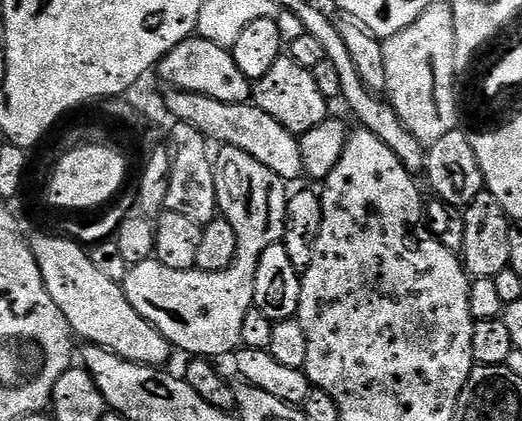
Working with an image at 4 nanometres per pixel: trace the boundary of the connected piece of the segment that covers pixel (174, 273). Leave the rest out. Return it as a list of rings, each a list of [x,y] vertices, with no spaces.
[[[225,146],[217,149],[218,160],[213,161],[214,181],[216,182],[216,198],[218,199],[219,213],[232,226],[232,230],[236,230],[236,242],[238,249],[236,250],[236,258],[224,270],[219,272],[200,272],[191,270],[168,270],[168,266],[164,266],[157,258],[153,260],[145,260],[139,264],[130,265],[128,274],[122,279],[122,289],[128,298],[128,302],[132,302],[132,306],[136,310],[136,314],[140,314],[140,318],[144,318],[148,322],[152,322],[152,326],[156,326],[156,330],[160,330],[160,334],[164,334],[164,338],[178,351],[187,352],[190,358],[218,358],[214,356],[229,357],[242,343],[242,331],[244,330],[244,314],[248,314],[248,310],[254,307],[254,287],[256,286],[256,266],[260,266],[260,254],[264,254],[264,250],[268,250],[268,246],[282,243],[282,235],[286,229],[286,202],[288,199],[288,184],[276,174],[272,174],[272,170],[268,170],[268,166],[264,166],[260,162],[256,162],[256,158],[252,158],[252,154],[248,154],[239,148],[228,148]]]

